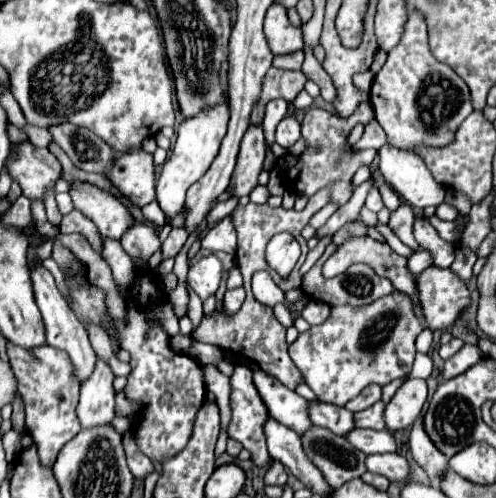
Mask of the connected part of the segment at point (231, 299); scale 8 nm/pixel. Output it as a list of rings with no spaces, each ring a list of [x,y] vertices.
[[[243,287],[233,289],[233,291],[227,291],[224,294],[224,306],[225,311],[227,311],[227,317],[233,317],[239,311],[239,307],[243,305],[244,300],[245,289]]]

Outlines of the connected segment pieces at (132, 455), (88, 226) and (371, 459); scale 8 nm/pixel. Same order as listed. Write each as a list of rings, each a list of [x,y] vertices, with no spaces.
[[[125,433],[123,435],[123,447],[125,447],[125,457],[127,457],[127,465],[131,469],[131,473],[139,479],[145,479],[147,473],[153,471],[151,461],[141,453],[141,449],[137,449],[137,443],[133,441],[135,433]]]
[[[71,211],[67,217],[63,217],[59,231],[61,233],[79,233],[79,235],[83,235],[91,243],[93,251],[97,251],[101,255],[103,237],[101,237],[101,233],[97,233],[97,227],[93,225],[93,221],[89,221],[89,217],[85,217],[81,211]]]
[[[385,453],[385,455],[367,455],[367,471],[385,475],[389,481],[407,481],[409,479],[409,465],[405,457],[399,453]]]

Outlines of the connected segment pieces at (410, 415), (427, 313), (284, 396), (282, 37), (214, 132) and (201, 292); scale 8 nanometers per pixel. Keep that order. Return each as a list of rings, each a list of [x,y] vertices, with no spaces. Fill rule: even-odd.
[[[407,377],[403,385],[397,389],[389,405],[385,407],[385,423],[389,431],[401,431],[413,425],[415,417],[421,413],[427,399],[427,383],[425,379]]]
[[[431,265],[417,275],[417,287],[423,325],[431,331],[449,329],[469,305],[467,287],[451,269],[437,269]]]
[[[261,369],[255,371],[255,387],[271,417],[291,427],[297,435],[305,433],[311,427],[307,399],[299,397],[295,391],[287,389],[275,377],[269,377]]]
[[[277,1],[267,9],[263,31],[265,31],[267,43],[269,43],[269,49],[273,51],[273,55],[293,53],[297,49],[303,49],[301,29],[297,29],[289,23],[287,9]]]
[[[221,101],[215,107],[203,109],[201,113],[197,113],[195,117],[185,119],[179,125],[175,147],[171,149],[171,155],[165,161],[163,173],[159,175],[159,181],[157,181],[157,201],[159,201],[159,205],[161,205],[161,209],[165,211],[167,217],[175,217],[181,211],[181,207],[185,203],[187,189],[213,163],[213,157],[217,155],[221,139],[227,133],[227,121],[229,121],[229,105],[227,105],[227,101]]]
[[[203,257],[197,261],[187,275],[189,285],[195,289],[195,293],[205,301],[207,297],[215,295],[223,277],[223,265],[217,257]]]

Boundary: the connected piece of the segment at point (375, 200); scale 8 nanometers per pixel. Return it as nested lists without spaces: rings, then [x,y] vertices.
[[[371,185],[371,189],[369,189],[365,205],[367,205],[373,213],[379,213],[379,209],[383,207],[383,201],[381,201],[381,195],[379,195],[379,189],[377,189],[375,185]]]

